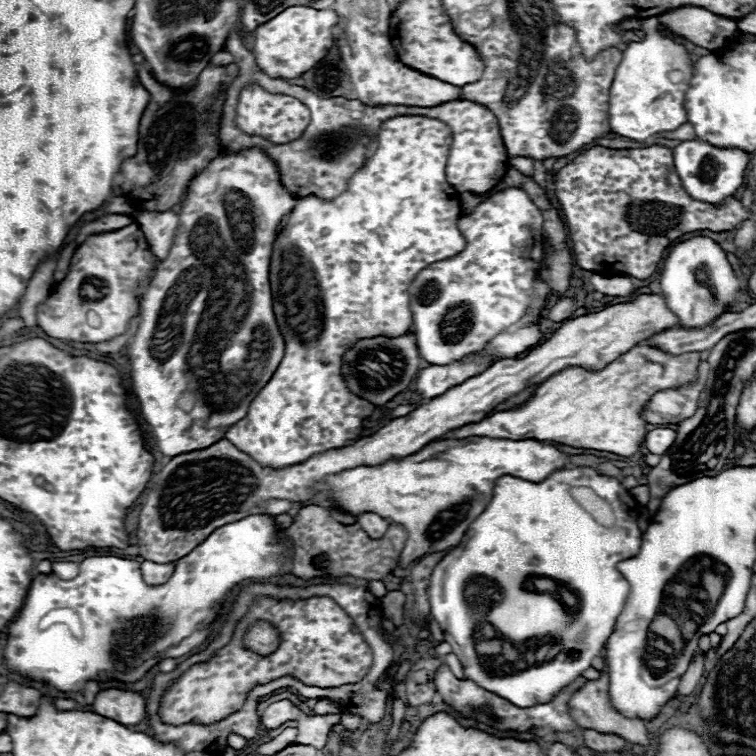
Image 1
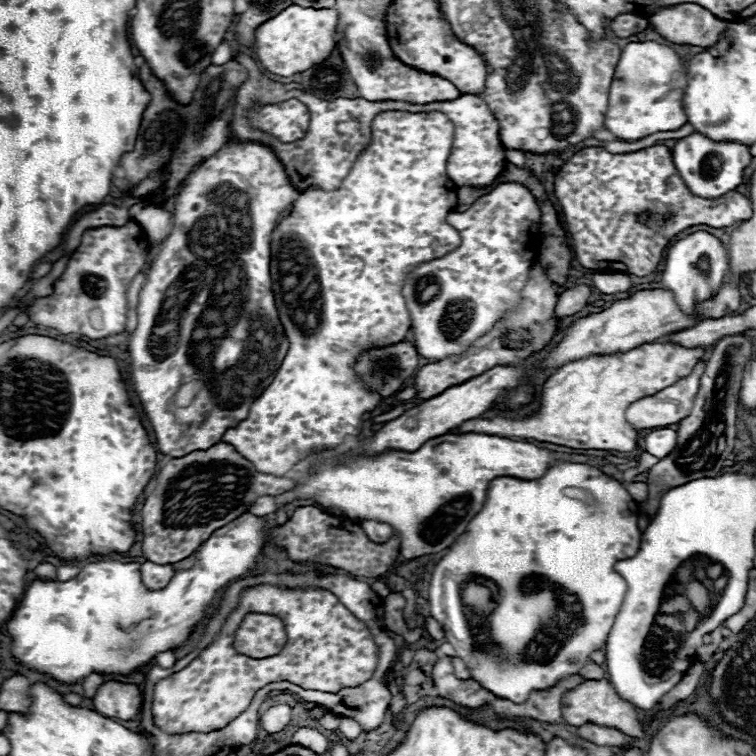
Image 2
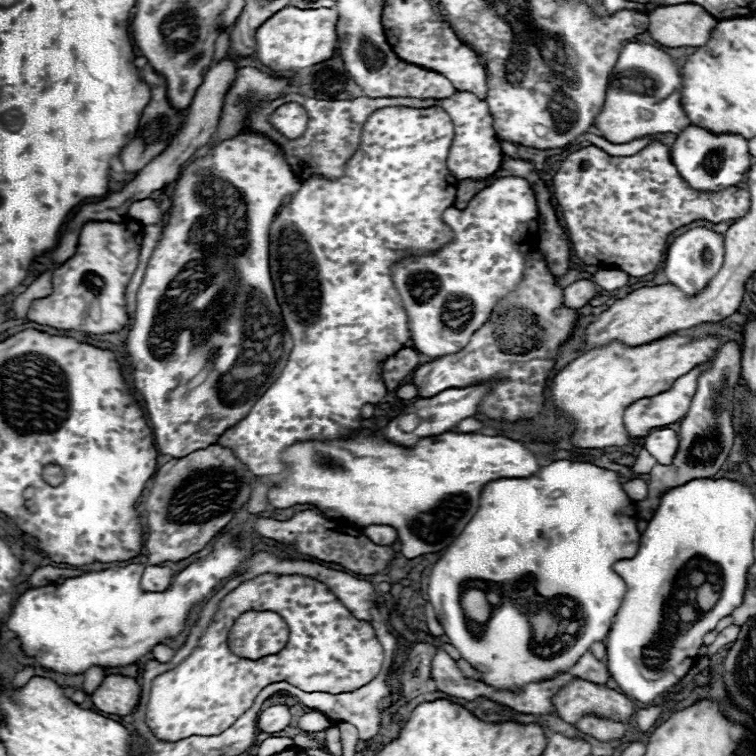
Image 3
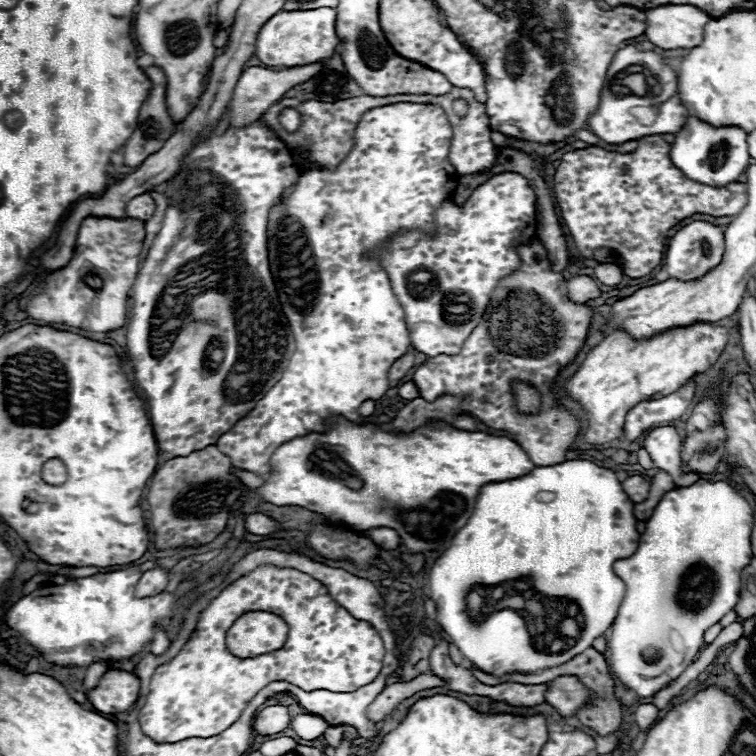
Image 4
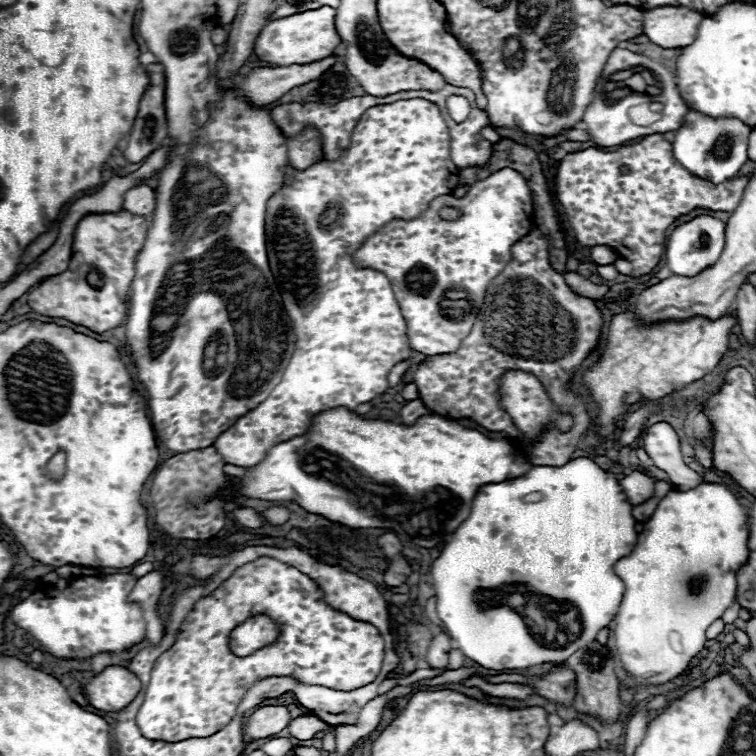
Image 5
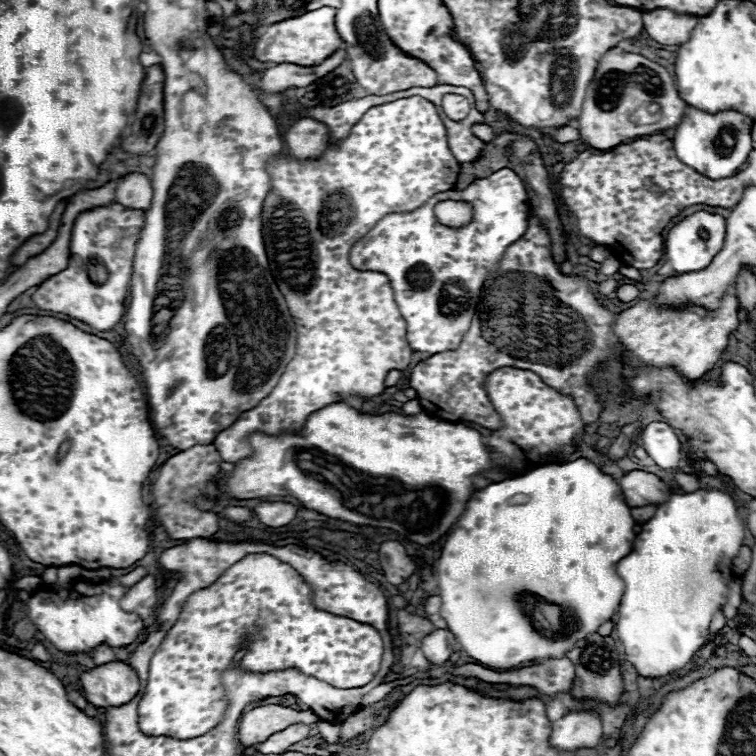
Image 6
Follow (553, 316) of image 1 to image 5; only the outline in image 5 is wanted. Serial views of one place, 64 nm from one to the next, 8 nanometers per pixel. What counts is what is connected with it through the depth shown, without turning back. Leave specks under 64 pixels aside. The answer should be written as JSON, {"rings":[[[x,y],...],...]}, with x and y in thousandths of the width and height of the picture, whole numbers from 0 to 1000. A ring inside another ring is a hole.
{"rings":[[[762,360],[746,362],[746,368],[749,368],[749,376],[754,376],[754,381],[757,381],[765,392],[775,392],[775,394],[788,397],[788,394],[796,394],[796,392],[804,386],[802,378],[791,378],[791,376],[770,368],[770,365],[762,362]]]}

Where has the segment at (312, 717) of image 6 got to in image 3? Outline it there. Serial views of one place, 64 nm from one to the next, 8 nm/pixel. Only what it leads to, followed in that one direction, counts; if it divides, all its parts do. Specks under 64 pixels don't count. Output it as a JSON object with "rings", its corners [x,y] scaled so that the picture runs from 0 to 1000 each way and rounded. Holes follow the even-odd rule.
{"rings":[[[365,931],[365,934],[352,937],[352,939],[341,947],[341,963],[344,963],[347,968],[362,971],[362,968],[376,966],[378,960],[384,960],[384,939],[381,939],[381,934]]]}

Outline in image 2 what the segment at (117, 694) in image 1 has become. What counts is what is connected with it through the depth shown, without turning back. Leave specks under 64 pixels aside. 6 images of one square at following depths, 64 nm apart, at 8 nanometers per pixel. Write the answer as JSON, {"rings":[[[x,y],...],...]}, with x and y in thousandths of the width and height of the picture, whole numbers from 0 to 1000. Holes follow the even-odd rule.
{"rings":[[[140,902],[124,921],[124,937],[130,944],[153,952],[177,952],[188,937],[188,918],[177,905]]]}

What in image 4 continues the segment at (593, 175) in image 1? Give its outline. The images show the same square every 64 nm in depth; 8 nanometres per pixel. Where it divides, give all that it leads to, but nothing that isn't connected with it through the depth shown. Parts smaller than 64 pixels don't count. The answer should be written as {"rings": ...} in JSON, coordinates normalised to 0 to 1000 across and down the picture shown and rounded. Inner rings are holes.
{"rings":[[[852,180],[847,185],[847,193],[833,204],[804,201],[794,193],[778,193],[772,198],[746,204],[733,230],[733,257],[765,333],[772,341],[783,344],[791,328],[802,328],[810,339],[825,347],[825,362],[833,368],[854,365],[876,347],[876,336],[881,328],[881,307],[894,294],[918,283],[937,283],[944,288],[974,286],[987,272],[987,243],[971,241],[958,249],[939,249],[910,238],[889,217],[886,190],[881,190],[873,180]]]}

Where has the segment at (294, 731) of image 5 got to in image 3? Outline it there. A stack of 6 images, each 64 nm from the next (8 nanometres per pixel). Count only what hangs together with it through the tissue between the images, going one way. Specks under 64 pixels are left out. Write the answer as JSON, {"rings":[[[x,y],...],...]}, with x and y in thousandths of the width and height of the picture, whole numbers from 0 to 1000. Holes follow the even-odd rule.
{"rings":[[[410,939],[407,944],[402,944],[394,952],[394,960],[397,960],[397,966],[413,971],[413,968],[421,968],[421,966],[434,963],[434,950],[426,942],[421,942],[421,939]]]}

